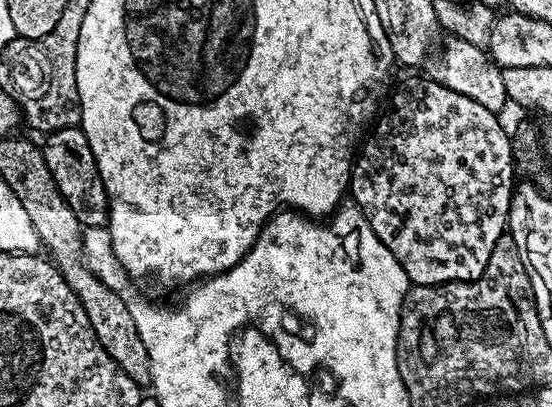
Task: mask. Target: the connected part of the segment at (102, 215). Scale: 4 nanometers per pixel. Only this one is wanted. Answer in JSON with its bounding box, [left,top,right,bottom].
[41,127,110,229]

